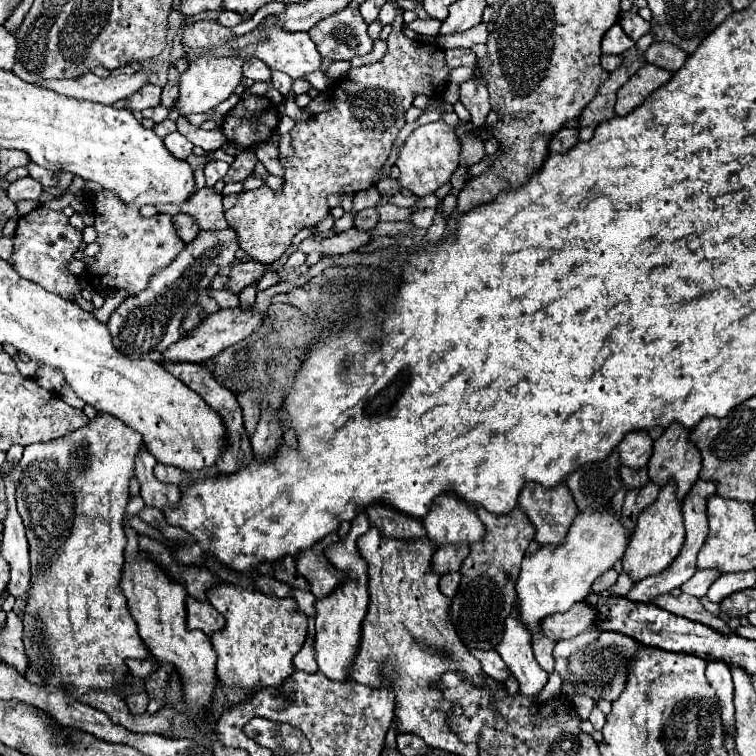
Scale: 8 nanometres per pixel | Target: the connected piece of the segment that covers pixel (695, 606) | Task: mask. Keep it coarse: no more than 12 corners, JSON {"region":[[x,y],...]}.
{"region":[[663,595],[653,605],[709,625],[719,633],[735,633],[727,623],[703,609],[697,597]]}

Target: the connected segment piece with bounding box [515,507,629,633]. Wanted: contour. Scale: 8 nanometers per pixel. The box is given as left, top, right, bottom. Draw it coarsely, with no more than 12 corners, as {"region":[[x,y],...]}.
{"region":[[615,509],[577,513],[565,543],[525,555],[519,615],[543,617],[591,593],[629,545]]}

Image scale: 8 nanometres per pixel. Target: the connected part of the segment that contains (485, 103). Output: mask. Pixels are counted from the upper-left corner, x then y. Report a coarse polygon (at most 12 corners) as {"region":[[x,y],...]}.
{"region":[[475,73],[459,85],[461,103],[475,127],[491,111],[487,87]]}

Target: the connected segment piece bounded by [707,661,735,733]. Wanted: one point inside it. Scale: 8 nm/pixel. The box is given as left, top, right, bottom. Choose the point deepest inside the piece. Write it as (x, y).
(718, 673)

